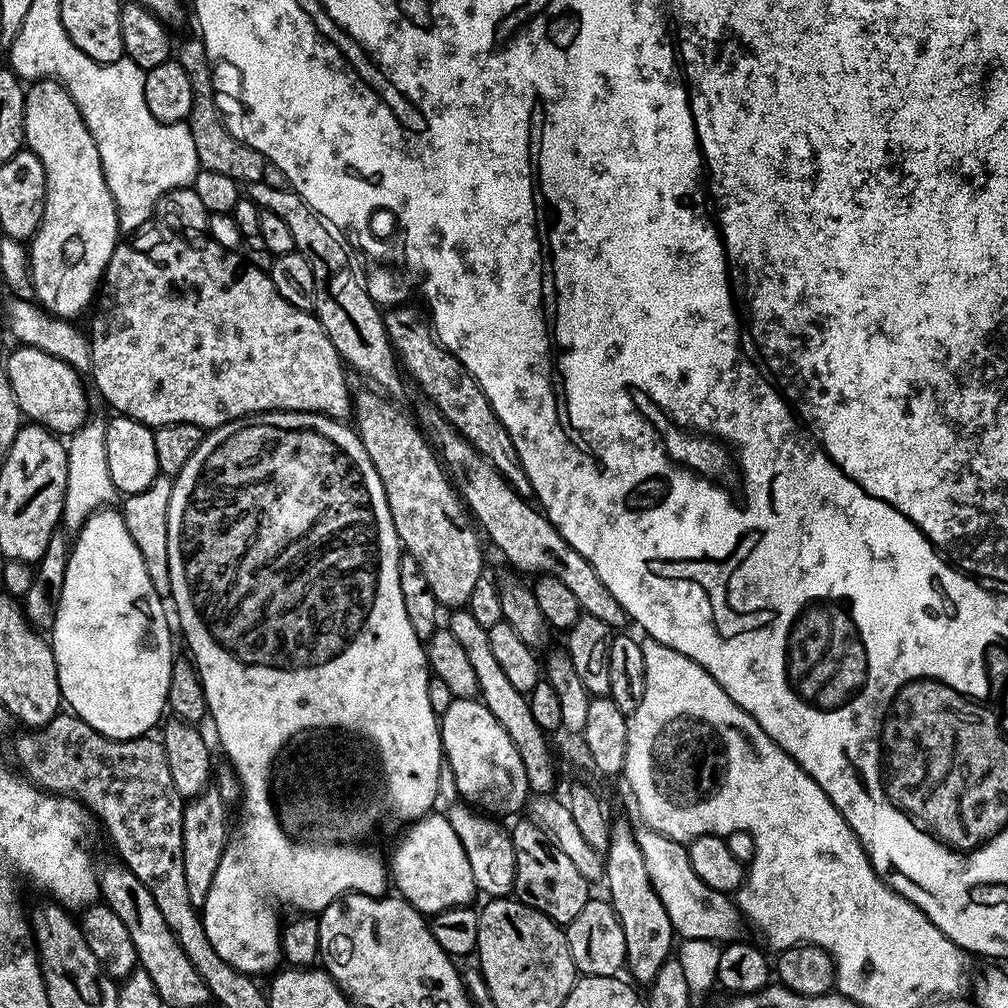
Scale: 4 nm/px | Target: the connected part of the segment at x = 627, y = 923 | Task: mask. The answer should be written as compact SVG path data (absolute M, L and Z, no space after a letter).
M616 820L610 830L610 846L604 856L603 883L608 884L607 899L618 914L618 922L622 922L622 934L626 934L624 962L626 972L629 972L627 975L637 985L647 986L658 970L662 970L662 962L673 955L674 933L670 914L666 914L666 906L662 906L662 898L658 898L658 890L654 890L650 882L650 870L646 870L646 858L642 858L633 825L624 820Z

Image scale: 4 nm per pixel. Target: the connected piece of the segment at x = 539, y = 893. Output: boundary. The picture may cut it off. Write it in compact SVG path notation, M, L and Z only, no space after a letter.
M524 818L510 833L515 856L515 899L537 908L561 926L566 926L574 918L578 918L582 906L586 906L590 899L590 882L582 878L578 870L574 870L574 862L570 862L570 858L566 858L566 854L558 850L558 846L548 839L546 833L531 818Z

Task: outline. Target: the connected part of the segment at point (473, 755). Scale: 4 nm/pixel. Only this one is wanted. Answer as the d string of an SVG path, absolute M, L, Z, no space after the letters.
M453 698L446 711L439 713L438 723L443 759L454 772L459 795L473 809L501 818L518 811L520 807L521 811L529 803L526 766L522 766L522 758L518 758L518 750L514 750L510 734L502 730L498 718L490 714L483 700Z

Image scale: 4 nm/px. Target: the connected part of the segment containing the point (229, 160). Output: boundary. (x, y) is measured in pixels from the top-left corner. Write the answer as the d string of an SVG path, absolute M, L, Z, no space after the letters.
M203 39L179 41L175 60L180 63L182 70L190 74L190 86L194 86L194 106L188 115L187 125L190 138L194 138L194 150L198 150L198 162L203 170L214 170L214 174L226 174L226 178L234 178L241 186L259 184L265 179L264 168L266 161L258 150L243 144L234 134L230 134L220 108L216 105L216 89L212 87L212 65L208 59L208 51Z

